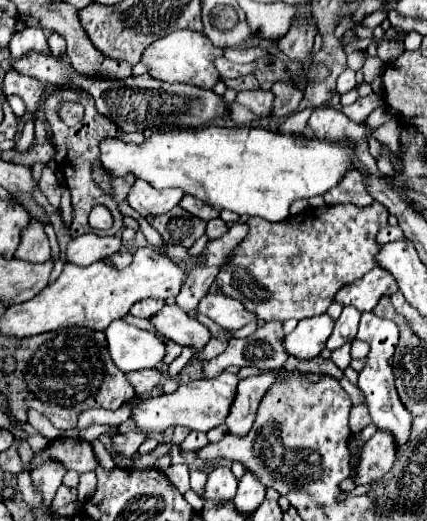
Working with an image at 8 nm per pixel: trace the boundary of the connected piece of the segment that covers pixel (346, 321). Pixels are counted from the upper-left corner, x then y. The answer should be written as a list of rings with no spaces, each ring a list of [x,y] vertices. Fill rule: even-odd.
[[[343,308],[341,316],[335,322],[335,330],[327,340],[327,350],[335,350],[345,342],[353,342],[359,326],[361,312],[357,308]]]

